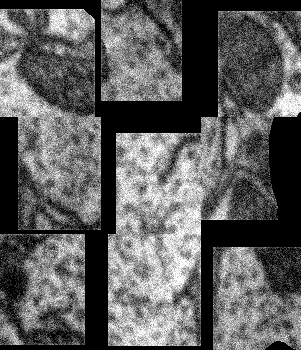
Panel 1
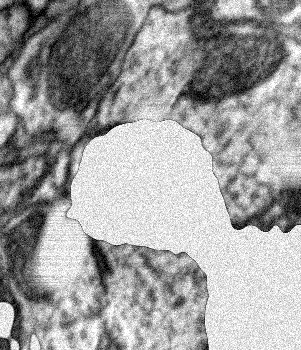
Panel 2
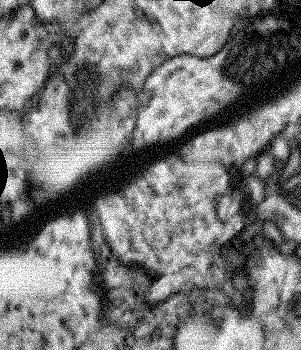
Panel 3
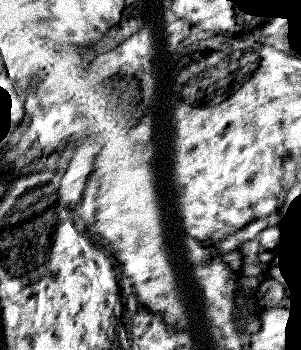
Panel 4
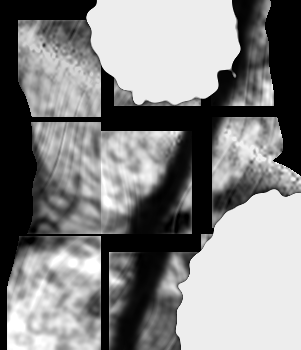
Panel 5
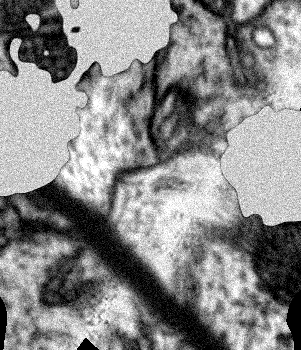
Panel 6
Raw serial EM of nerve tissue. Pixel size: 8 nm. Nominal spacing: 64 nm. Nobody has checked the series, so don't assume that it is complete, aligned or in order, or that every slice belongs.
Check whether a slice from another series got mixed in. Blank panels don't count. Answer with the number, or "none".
none

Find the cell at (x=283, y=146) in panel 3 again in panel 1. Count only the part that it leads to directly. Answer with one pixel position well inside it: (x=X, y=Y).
(x=44, y=225)

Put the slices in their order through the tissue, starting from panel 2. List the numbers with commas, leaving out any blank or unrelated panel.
2, 1, 4, 3, 6, 5

